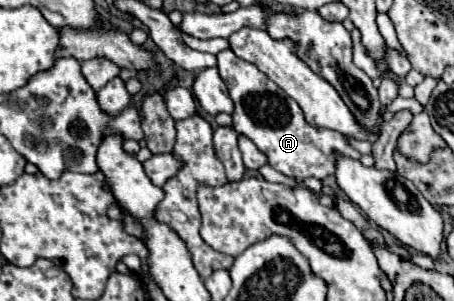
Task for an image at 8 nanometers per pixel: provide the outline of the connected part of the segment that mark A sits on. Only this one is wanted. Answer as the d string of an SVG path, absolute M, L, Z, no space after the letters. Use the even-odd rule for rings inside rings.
M223 50L217 54L217 68L235 104L233 128L237 130L237 134L245 134L247 138L251 138L255 146L267 156L269 166L273 166L277 172L297 180L309 176L323 180L335 174L337 154L353 160L361 158L361 154L353 146L349 146L349 142L335 130L317 130L315 126L309 126L297 102L291 104L289 96L275 82L271 82L251 62L237 58L233 50Z

